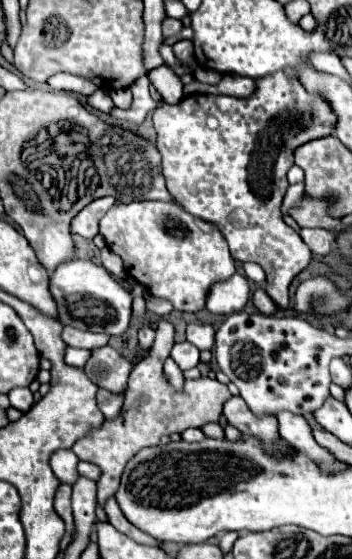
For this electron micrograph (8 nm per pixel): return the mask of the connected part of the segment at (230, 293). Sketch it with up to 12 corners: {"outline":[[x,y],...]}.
{"outline":[[241,274],[211,286],[207,310],[241,312],[249,284]]}

